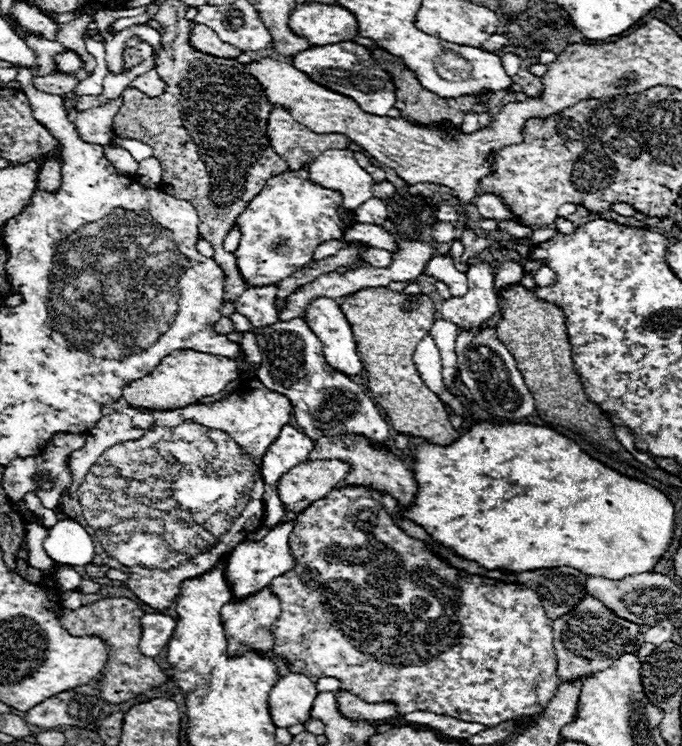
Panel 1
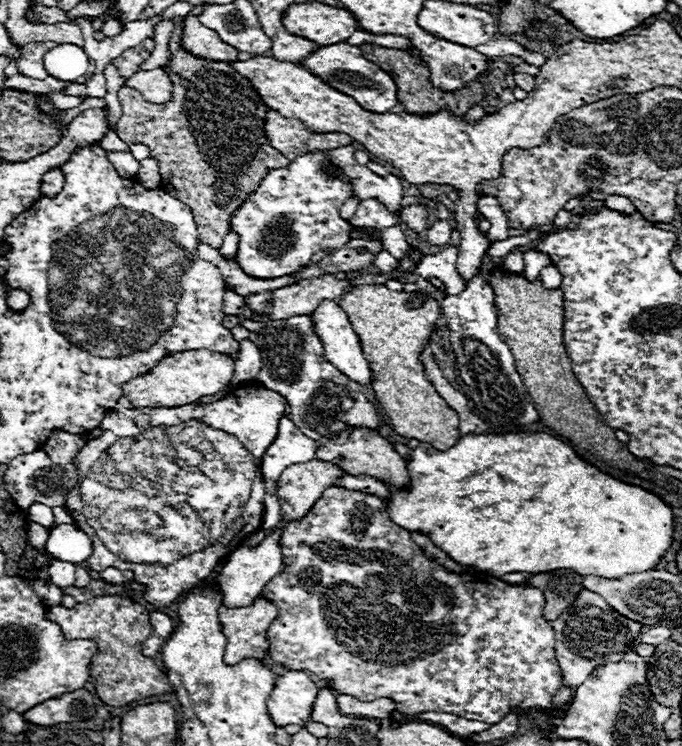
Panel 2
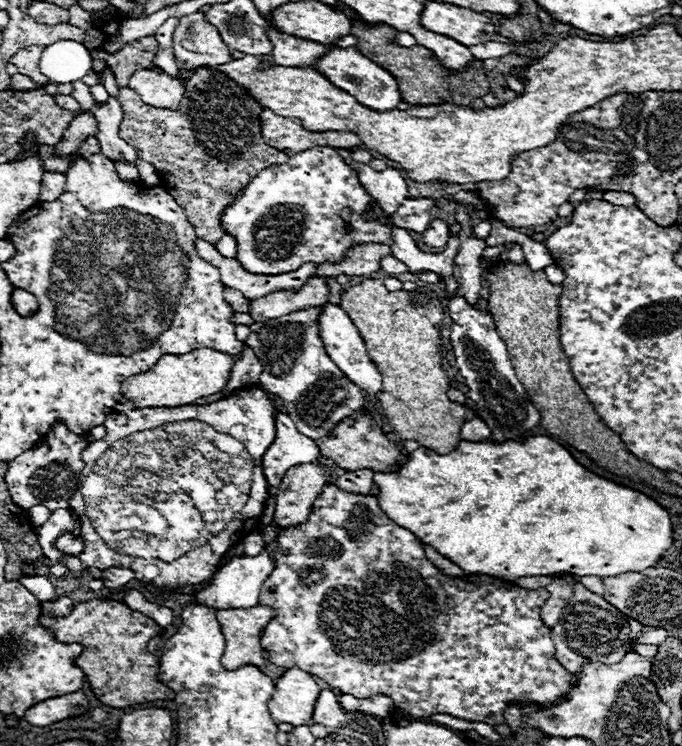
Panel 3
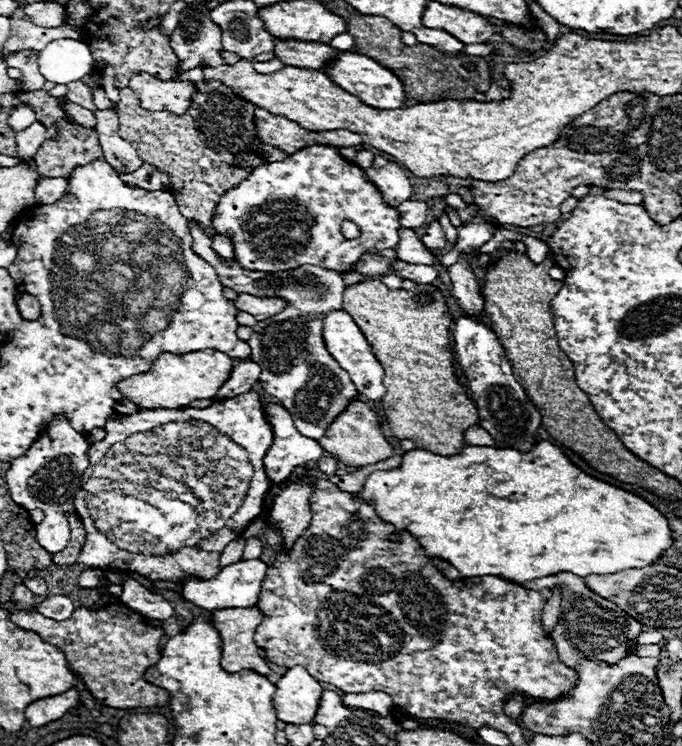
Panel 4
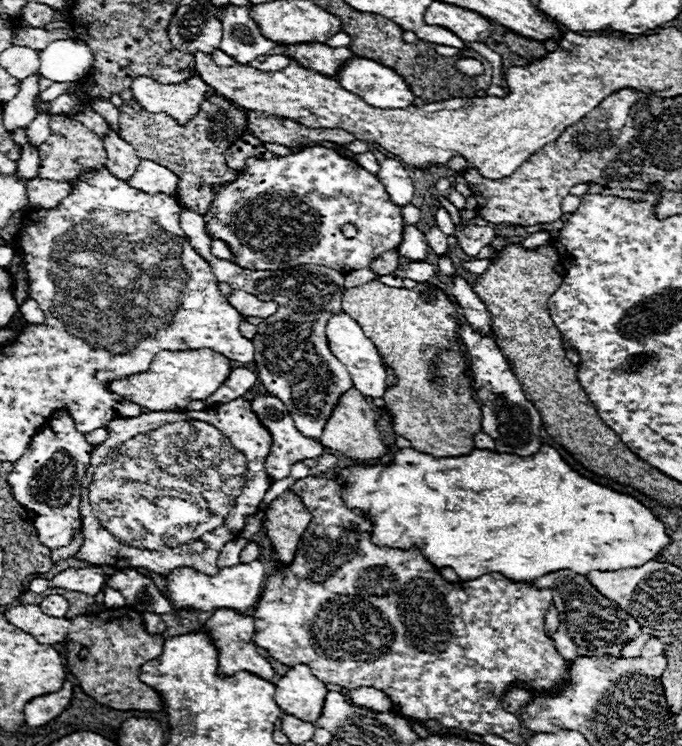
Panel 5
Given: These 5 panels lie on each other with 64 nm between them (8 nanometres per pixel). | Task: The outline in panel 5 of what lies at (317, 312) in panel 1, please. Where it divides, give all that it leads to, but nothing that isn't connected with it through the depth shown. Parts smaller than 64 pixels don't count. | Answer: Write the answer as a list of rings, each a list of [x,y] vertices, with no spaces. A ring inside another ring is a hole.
[[[346,312],[334,314],[326,324],[326,340],[330,344],[330,352],[348,368],[354,388],[366,398],[382,398],[384,384],[386,384],[386,368],[380,360],[376,346],[364,336],[358,322],[350,318]]]

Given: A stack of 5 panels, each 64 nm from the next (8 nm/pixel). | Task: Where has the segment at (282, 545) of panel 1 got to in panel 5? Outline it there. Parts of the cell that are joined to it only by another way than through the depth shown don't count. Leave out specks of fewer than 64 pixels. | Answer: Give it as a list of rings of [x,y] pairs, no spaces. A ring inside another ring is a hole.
[[[260,560],[222,568],[216,576],[206,576],[202,572],[188,570],[188,568],[178,568],[166,578],[168,596],[178,608],[192,606],[194,610],[202,610],[202,612],[212,612],[218,608],[232,608],[232,610],[240,610],[240,612],[250,610],[260,598],[264,580],[266,580],[266,570]]]

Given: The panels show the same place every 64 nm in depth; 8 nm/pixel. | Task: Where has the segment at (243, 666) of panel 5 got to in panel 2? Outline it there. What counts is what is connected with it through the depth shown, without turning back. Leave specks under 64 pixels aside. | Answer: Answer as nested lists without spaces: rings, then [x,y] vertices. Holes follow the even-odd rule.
[[[258,596],[254,600],[254,604],[250,604],[250,606],[242,606],[242,608],[226,608],[226,606],[222,606],[218,616],[220,616],[224,636],[228,640],[228,646],[226,646],[226,652],[224,652],[224,662],[226,664],[236,664],[236,662],[240,662],[244,658],[264,660],[264,656],[266,656],[266,652],[270,648],[270,644],[266,640],[268,626],[278,616],[276,604],[270,604],[270,600],[266,600],[264,596]]]

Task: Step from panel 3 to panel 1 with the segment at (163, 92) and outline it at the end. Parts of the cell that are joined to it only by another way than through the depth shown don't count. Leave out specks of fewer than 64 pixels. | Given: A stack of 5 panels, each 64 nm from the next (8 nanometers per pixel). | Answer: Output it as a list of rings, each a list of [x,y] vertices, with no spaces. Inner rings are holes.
[[[148,70],[146,74],[142,74],[134,80],[132,88],[138,88],[138,90],[146,92],[148,96],[158,96],[160,92],[164,92],[164,82],[160,80],[156,70]]]

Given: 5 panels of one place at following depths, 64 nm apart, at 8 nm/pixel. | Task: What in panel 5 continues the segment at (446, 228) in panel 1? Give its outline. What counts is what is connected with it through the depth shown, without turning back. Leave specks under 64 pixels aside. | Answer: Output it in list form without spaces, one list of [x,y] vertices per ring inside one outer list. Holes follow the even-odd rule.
[[[432,226],[432,228],[424,234],[424,240],[426,240],[426,244],[428,244],[438,256],[448,254],[448,238],[440,232],[438,226]]]

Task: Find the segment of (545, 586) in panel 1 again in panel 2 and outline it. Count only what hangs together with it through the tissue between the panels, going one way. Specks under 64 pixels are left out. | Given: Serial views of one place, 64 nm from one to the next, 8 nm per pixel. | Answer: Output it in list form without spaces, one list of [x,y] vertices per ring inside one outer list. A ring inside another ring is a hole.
[[[552,570],[552,572],[538,572],[530,574],[528,584],[542,590],[544,594],[544,616],[546,620],[554,622],[578,596],[582,586],[582,576],[574,570]]]

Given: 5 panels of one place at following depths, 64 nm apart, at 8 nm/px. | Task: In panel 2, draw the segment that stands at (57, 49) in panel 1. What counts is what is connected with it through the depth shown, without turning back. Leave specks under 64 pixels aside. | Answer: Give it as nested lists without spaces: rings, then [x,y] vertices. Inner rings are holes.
[[[30,42],[24,46],[24,56],[16,60],[20,74],[30,76],[30,78],[46,78],[48,72],[44,68],[44,54],[50,52],[52,48],[58,46],[56,42]]]

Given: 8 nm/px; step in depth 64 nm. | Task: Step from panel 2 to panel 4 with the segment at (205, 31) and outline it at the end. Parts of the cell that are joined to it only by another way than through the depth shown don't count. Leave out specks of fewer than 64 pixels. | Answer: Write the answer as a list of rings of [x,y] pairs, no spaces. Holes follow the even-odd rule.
[[[196,6],[180,14],[180,24],[170,36],[170,46],[178,56],[182,72],[202,66],[220,66],[222,58],[222,32],[210,20],[210,10]]]

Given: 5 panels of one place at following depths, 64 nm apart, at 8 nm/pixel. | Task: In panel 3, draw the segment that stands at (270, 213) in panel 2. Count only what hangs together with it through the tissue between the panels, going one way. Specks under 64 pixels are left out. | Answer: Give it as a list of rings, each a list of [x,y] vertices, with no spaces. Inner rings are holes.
[[[314,146],[292,156],[286,164],[260,172],[222,214],[222,226],[228,234],[236,236],[236,260],[246,272],[276,276],[294,272],[306,262],[320,264],[326,260],[342,260],[344,250],[352,244],[374,242],[390,246],[392,224],[366,222],[362,218],[366,204],[374,204],[376,210],[384,214],[376,200],[360,186],[356,172],[352,172],[334,148]],[[346,206],[354,210],[350,218],[352,232],[346,230],[346,222],[340,218],[340,210]]]

